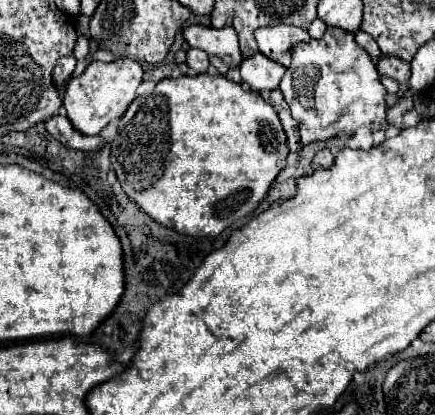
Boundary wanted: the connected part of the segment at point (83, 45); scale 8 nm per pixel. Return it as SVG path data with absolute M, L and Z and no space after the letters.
M79 35L79 39L77 39L77 45L75 45L75 49L73 49L73 55L77 57L77 61L85 59L85 57L87 57L87 53L89 53L89 49L91 49L91 45L89 45L89 39L87 39L85 35Z

